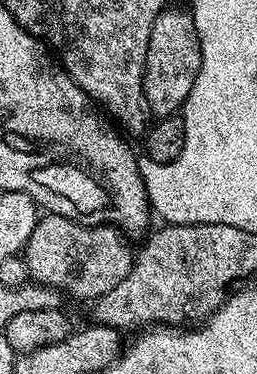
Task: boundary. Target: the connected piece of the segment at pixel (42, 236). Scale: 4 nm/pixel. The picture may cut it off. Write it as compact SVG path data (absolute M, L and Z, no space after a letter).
M48 213L37 220L30 239L23 247L22 256L28 265L29 278L35 284L59 289L64 295L73 293L76 297L95 299L106 295L106 291L114 291L114 287L118 287L118 283L122 283L132 270L134 249L128 246L127 240L127 236L121 235L111 225L82 225L78 221L59 217L57 213Z

